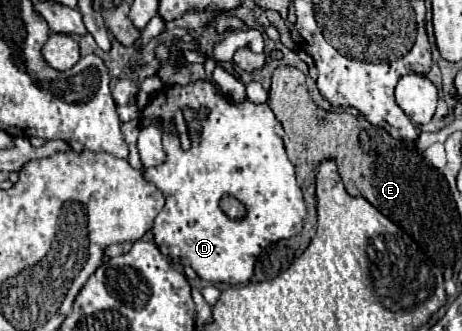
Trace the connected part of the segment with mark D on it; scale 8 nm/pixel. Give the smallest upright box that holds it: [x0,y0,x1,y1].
[142,79,306,285]

